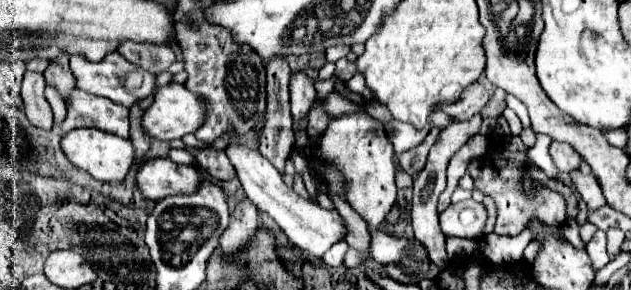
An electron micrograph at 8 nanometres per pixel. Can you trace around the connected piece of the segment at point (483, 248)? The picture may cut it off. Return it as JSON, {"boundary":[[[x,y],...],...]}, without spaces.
{"boundary":[[[525,228],[517,236],[498,236],[490,233],[480,242],[480,254],[495,265],[507,265],[522,260],[526,246],[534,239],[534,232]]]}

